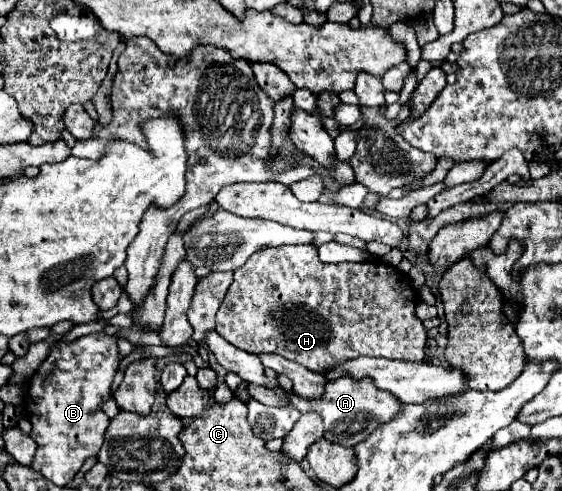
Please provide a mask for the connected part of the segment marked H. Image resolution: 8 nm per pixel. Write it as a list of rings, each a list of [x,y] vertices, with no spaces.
[[[282,245],[254,253],[234,271],[234,281],[216,315],[216,331],[234,347],[248,353],[278,353],[310,371],[324,369],[360,355],[422,361],[428,331],[416,317],[418,295],[412,279],[400,269],[382,263],[322,263],[314,245]]]

